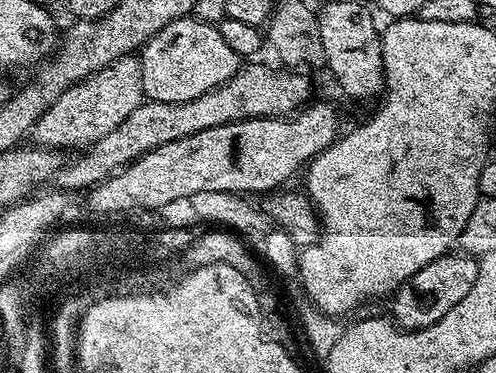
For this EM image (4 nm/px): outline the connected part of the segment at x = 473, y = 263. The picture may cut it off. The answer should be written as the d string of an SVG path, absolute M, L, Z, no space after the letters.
M446 255L427 263L415 275L408 277L392 294L393 313L391 320L398 329L414 333L439 323L451 307L456 307L471 292L475 279L479 275L478 258L468 255Z

